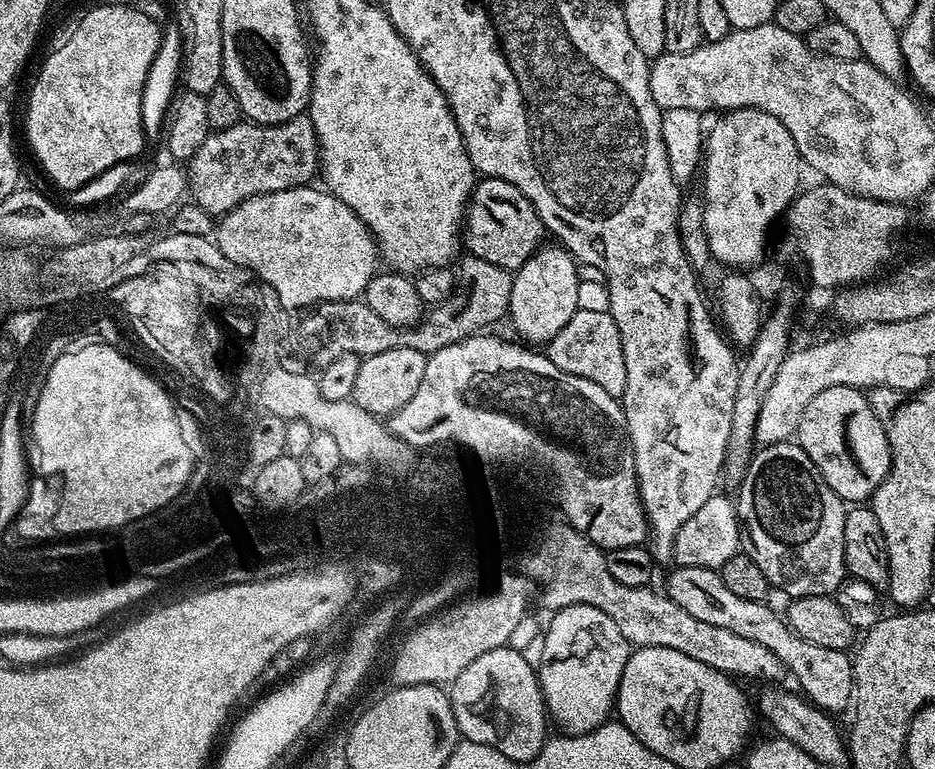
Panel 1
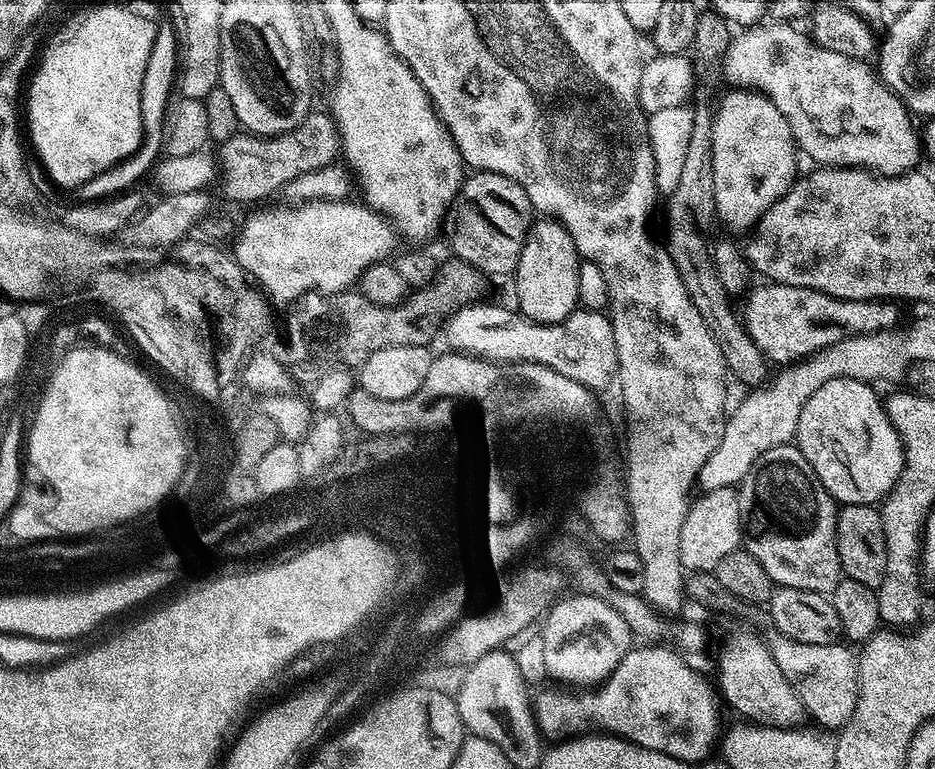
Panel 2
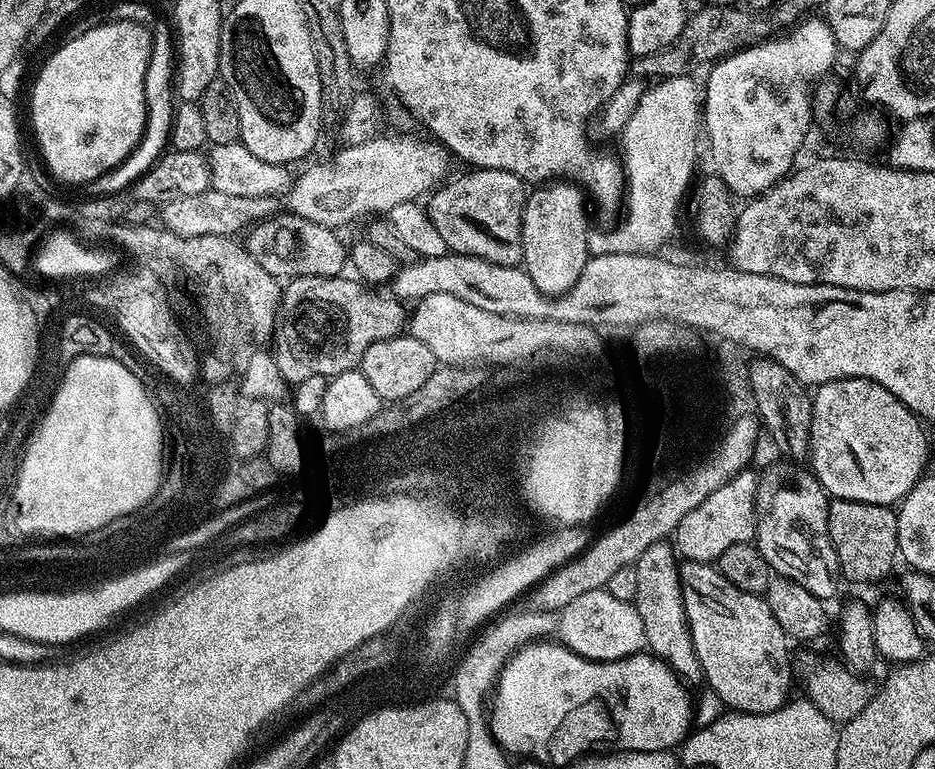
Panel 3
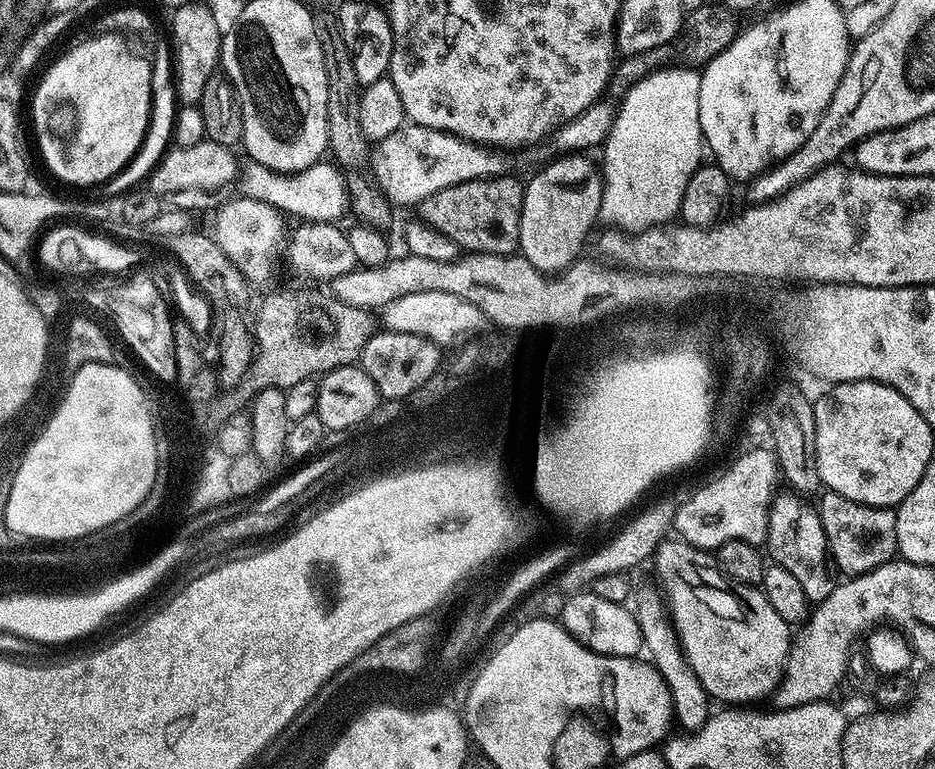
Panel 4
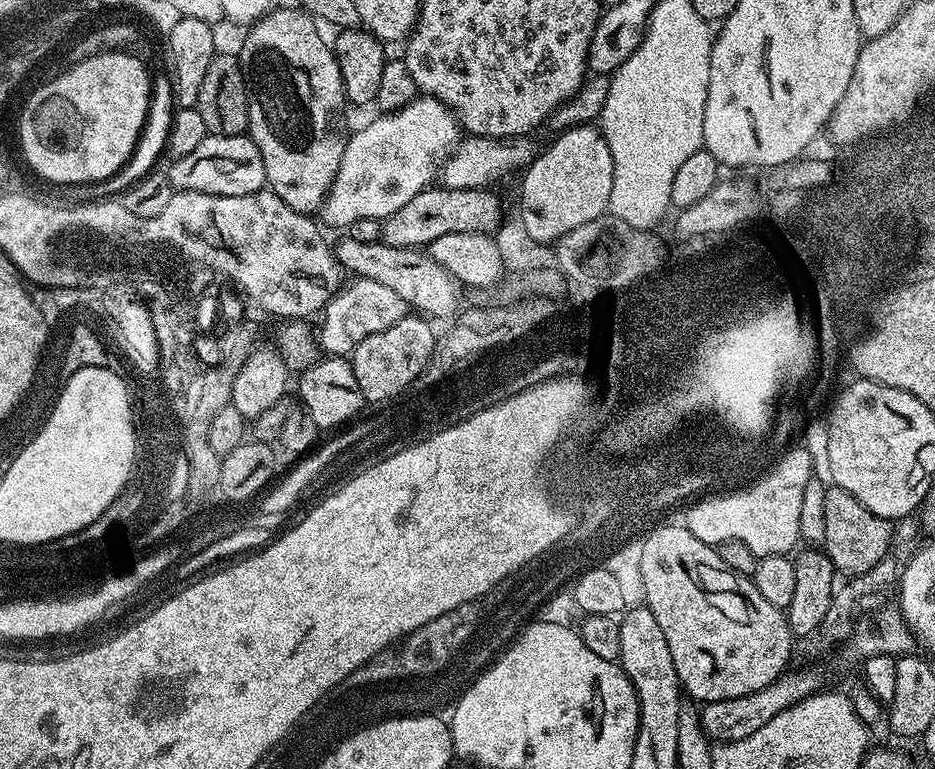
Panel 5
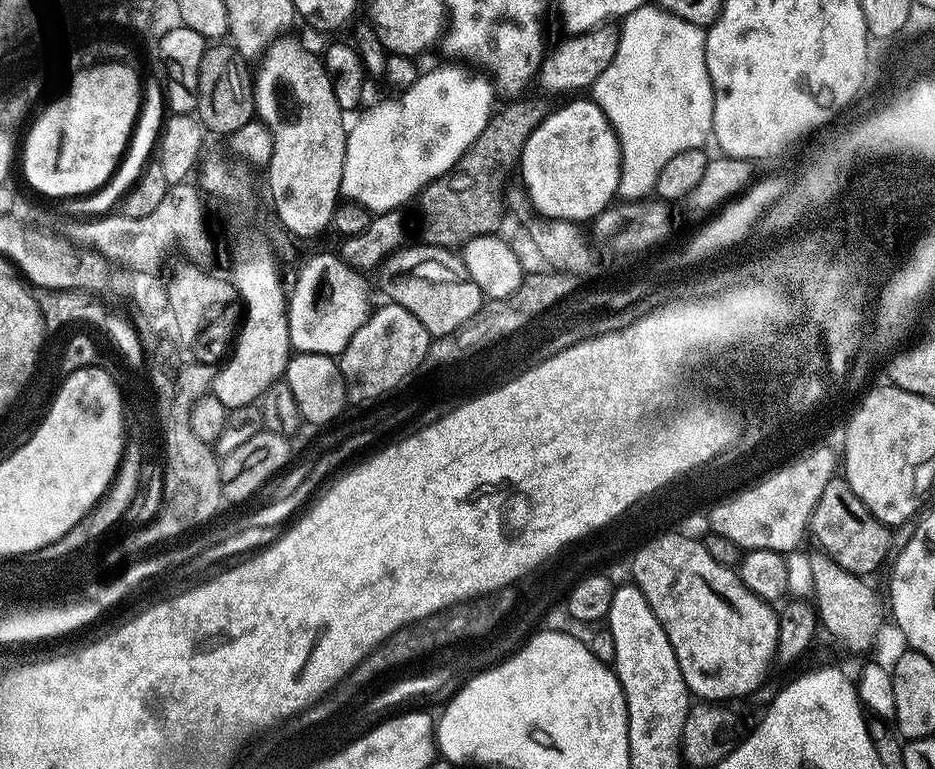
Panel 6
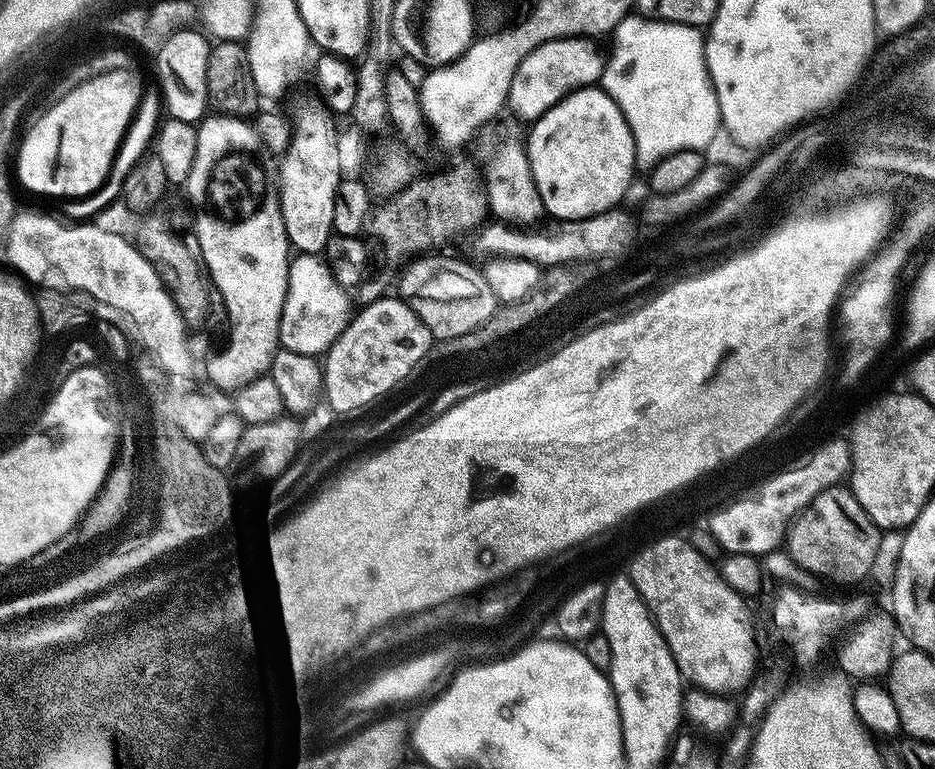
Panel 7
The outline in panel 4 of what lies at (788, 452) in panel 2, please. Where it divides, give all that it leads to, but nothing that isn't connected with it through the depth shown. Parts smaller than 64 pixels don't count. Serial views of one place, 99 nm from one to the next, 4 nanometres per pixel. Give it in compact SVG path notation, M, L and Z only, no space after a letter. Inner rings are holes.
M777 495L774 501L774 507L770 513L766 544L767 547L772 547L772 560L794 574L795 578L798 578L798 583L802 586L806 600L819 602L827 598L834 587L826 534L822 530L819 511L813 505L811 508L808 505L811 503L799 495L789 495Z

